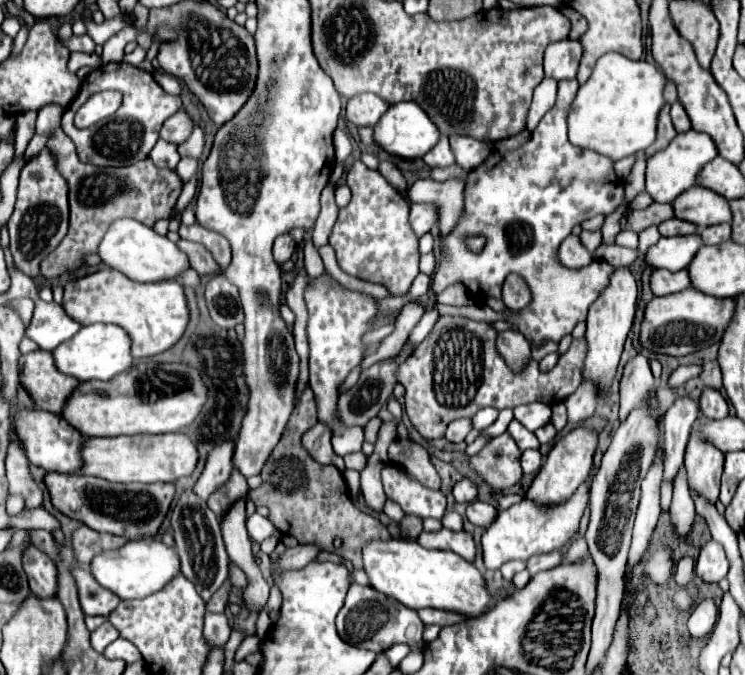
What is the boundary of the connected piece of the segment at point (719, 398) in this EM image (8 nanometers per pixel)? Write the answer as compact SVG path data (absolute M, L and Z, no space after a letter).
M706 386L700 394L700 410L710 420L722 420L728 416L728 404L724 396L716 388L710 388L710 386Z

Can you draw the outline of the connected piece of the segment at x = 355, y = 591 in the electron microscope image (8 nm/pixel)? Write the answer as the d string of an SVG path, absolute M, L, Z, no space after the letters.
M352 584L346 596L346 602L342 606L342 610L338 612L336 618L336 628L338 634L344 642L356 646L356 648L364 648L364 650L372 650L376 654L388 650L394 644L418 644L422 640L422 632L424 632L424 624L422 620L418 620L418 610L410 610L404 604L398 604L398 600L388 598L376 590L372 590L370 586L358 586Z

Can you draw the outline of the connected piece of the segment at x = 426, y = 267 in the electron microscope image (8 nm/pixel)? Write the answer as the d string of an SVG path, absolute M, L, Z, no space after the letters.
M434 252L420 256L420 272L426 274L426 276L432 276L434 270L436 270L436 256L434 256Z

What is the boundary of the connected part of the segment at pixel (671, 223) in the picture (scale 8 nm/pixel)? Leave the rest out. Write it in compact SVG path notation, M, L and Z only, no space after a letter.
M674 216L674 218L658 224L658 230L662 236L678 236L678 234L694 234L696 226L692 222L684 222Z

